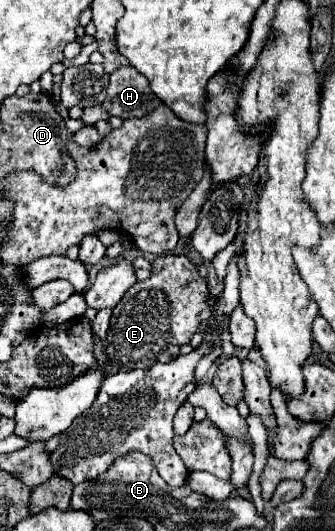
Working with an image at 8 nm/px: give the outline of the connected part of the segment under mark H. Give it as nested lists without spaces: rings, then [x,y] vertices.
[[[122,66],[110,74],[108,96],[102,102],[110,116],[142,118],[160,104],[162,100],[154,96],[148,80],[134,66]]]

